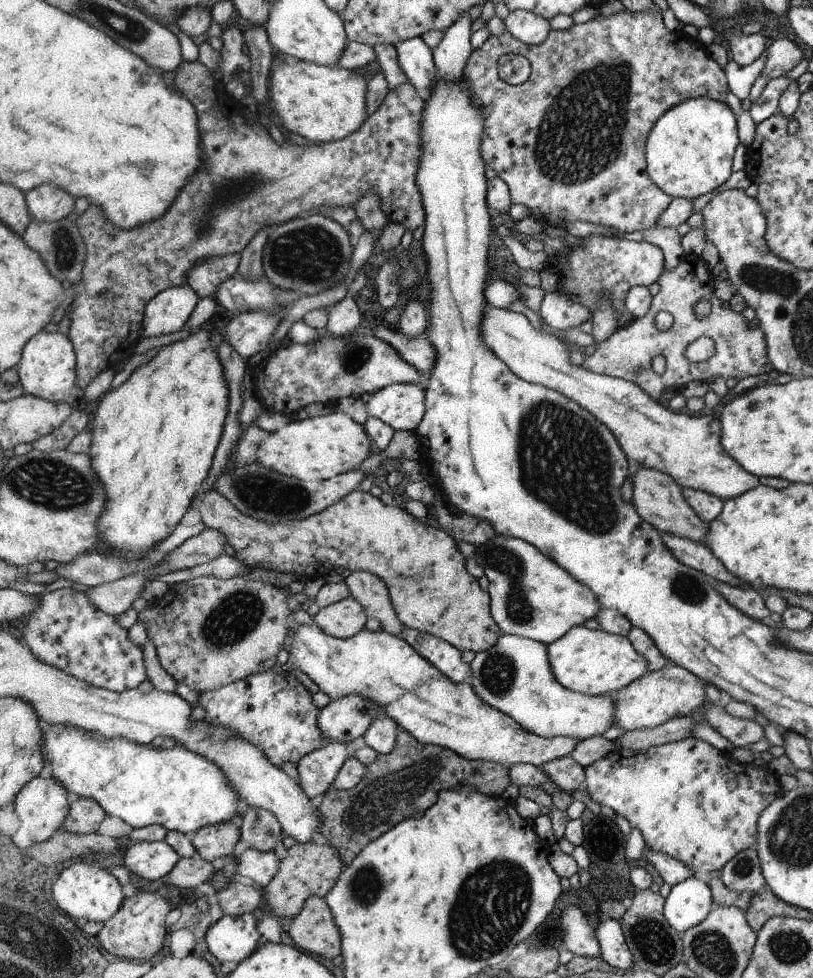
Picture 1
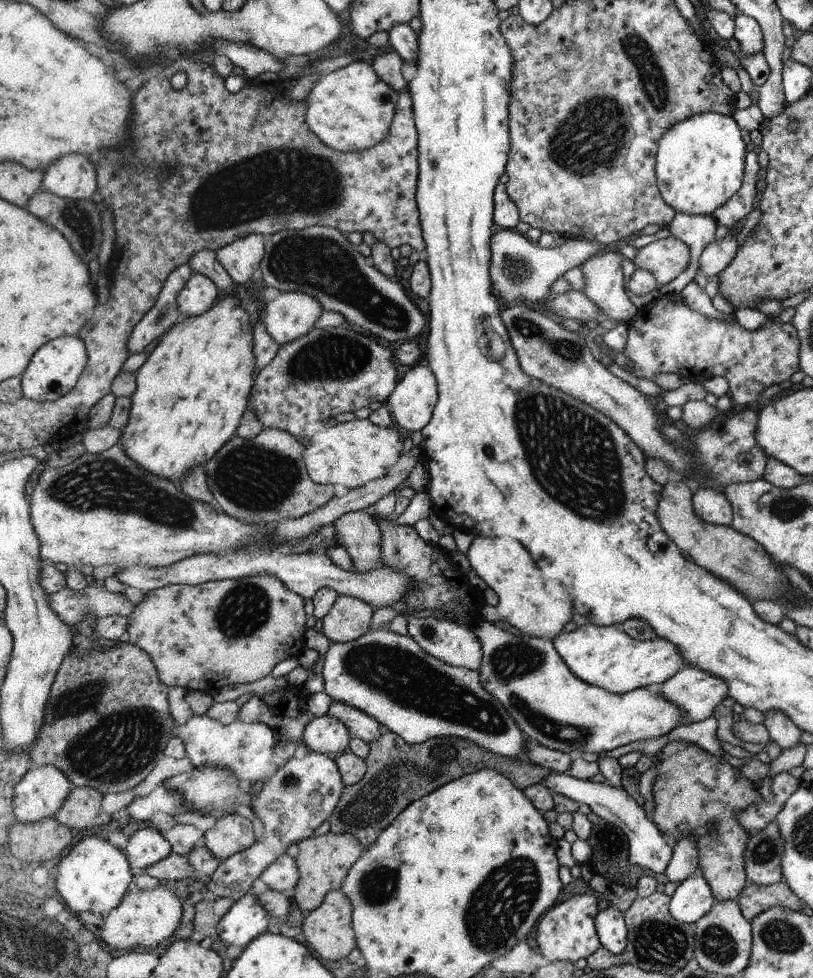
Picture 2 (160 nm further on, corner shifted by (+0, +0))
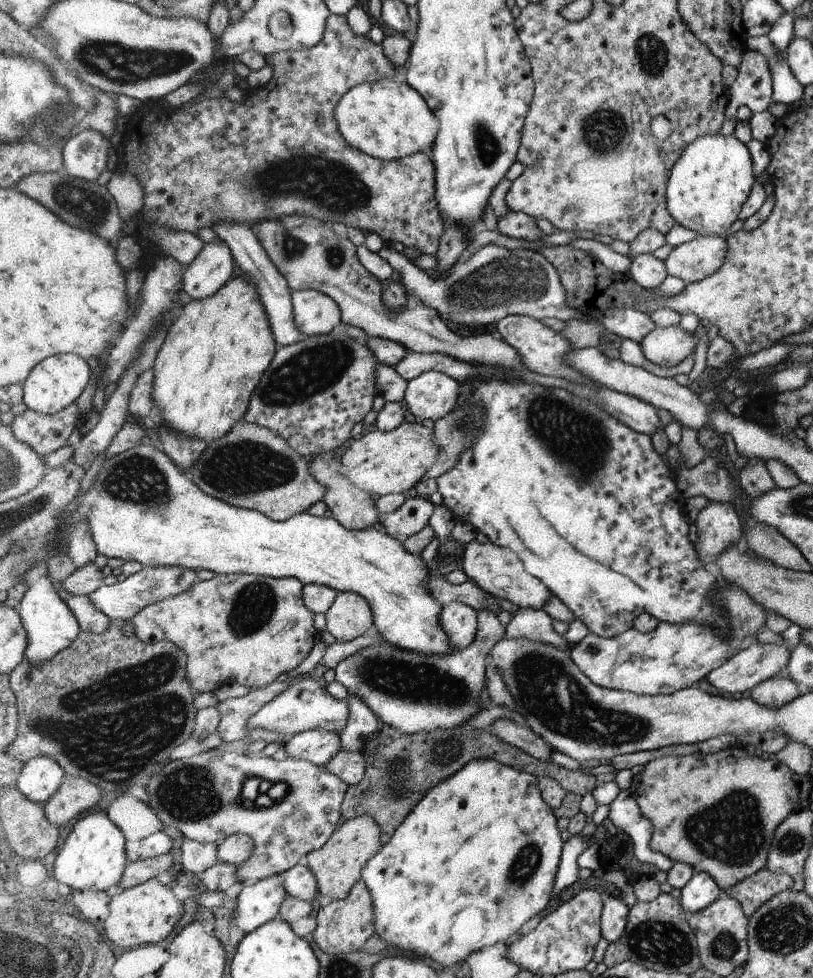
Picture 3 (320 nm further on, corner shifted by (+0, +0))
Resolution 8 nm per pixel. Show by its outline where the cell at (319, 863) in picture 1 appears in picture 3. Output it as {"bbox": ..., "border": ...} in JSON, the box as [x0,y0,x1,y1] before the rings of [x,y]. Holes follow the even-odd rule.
{"bbox":[307,815,384,900],"border":[[[360,815],[345,821],[324,847],[307,855],[308,867],[315,874],[319,894],[330,896],[333,900],[345,899],[361,879],[370,859],[384,846],[381,840],[381,826],[371,816]]]}

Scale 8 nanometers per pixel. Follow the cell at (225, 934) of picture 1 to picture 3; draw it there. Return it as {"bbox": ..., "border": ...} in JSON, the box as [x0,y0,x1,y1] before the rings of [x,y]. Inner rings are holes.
{"bbox":[238,873,287,934],"border":[[[281,873],[266,877],[242,889],[238,897],[238,927],[245,934],[280,915],[287,898],[285,880]]]}

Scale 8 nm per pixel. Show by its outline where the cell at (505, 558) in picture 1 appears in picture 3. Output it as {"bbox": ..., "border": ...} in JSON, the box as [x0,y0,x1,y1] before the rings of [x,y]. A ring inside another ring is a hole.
{"bbox":[462,539,552,610],"border":[[[474,539],[465,545],[464,564],[462,568],[467,574],[467,577],[481,589],[484,589],[487,593],[490,593],[499,599],[512,601],[514,604],[518,605],[519,608],[528,607],[543,610],[545,600],[552,595],[552,592],[547,586],[542,584],[541,580],[538,580],[538,578],[525,568],[524,562],[518,558],[518,555],[513,550],[494,544],[490,541],[487,543],[480,543]]]}

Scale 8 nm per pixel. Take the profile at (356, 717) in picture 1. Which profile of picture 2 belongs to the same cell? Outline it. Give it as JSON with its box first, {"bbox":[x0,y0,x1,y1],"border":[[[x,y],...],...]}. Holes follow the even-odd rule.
{"bbox":[302,717,352,758],"border":[[[313,717],[305,728],[302,743],[310,753],[336,758],[348,750],[352,736],[346,725],[333,717]]]}

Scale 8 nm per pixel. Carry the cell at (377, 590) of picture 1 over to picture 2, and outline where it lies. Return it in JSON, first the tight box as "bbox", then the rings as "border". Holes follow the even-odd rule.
{"bbox":[333,511,383,573],"border":[[[366,511],[340,515],[333,522],[339,546],[346,548],[356,572],[371,573],[380,566],[383,534],[380,523]]]}

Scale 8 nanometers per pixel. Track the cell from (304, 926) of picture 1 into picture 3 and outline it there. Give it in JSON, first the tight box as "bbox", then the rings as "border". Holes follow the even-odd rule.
{"bbox":[313,879,375,954],"border":[[[360,879],[345,899],[336,899],[321,907],[316,917],[317,927],[313,931],[316,944],[328,954],[354,952],[362,949],[366,940],[375,933],[375,908],[370,888]]]}

